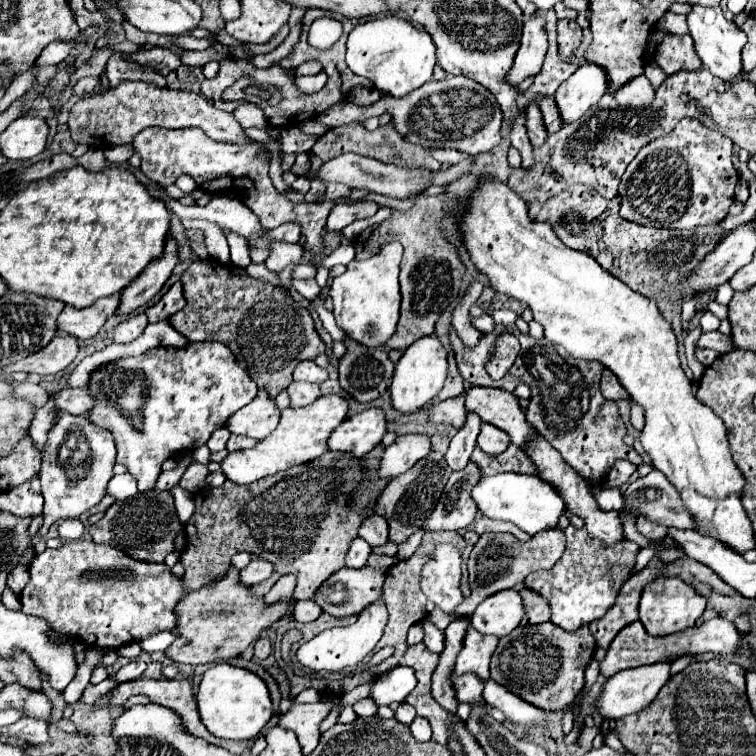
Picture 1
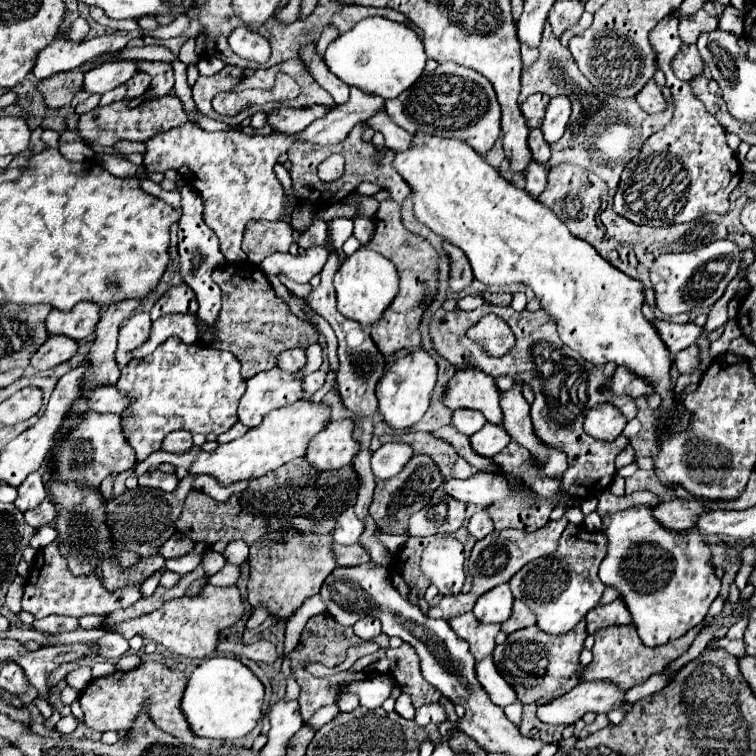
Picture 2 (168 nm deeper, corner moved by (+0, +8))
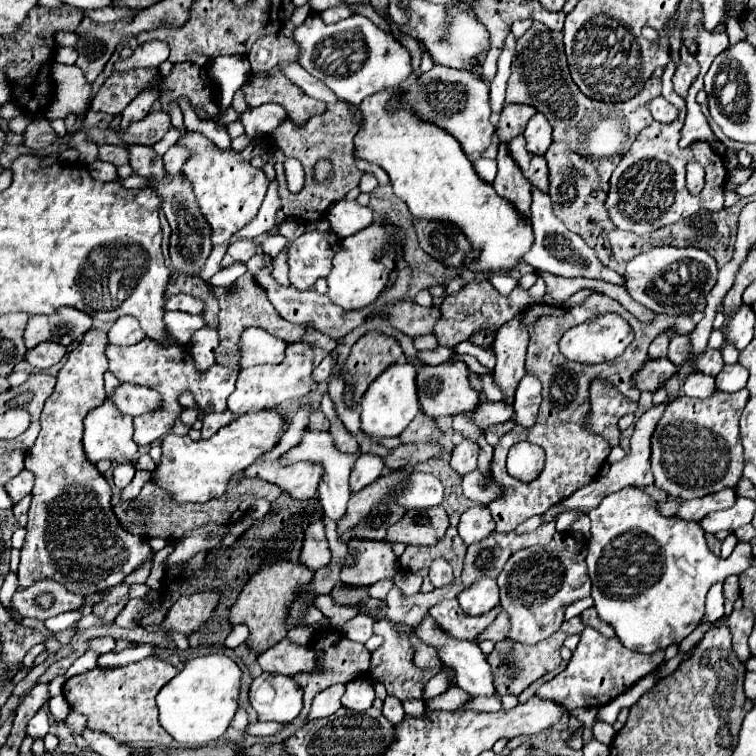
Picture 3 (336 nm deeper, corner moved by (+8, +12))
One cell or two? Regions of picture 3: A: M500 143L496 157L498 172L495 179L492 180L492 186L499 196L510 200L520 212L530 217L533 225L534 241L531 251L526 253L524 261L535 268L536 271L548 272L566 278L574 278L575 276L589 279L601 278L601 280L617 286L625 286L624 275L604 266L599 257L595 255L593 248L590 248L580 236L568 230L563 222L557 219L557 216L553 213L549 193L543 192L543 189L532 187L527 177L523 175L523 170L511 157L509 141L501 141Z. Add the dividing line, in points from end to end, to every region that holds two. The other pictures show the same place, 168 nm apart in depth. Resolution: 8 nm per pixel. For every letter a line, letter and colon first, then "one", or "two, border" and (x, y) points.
A: two, border (532, 187), (530, 190), (531, 202), (528, 209), (530, 216)

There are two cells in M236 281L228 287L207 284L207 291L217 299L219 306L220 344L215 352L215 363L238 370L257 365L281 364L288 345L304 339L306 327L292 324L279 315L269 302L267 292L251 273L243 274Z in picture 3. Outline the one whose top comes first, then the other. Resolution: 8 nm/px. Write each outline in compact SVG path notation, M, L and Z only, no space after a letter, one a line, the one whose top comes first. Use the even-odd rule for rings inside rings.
M246 273L236 281L234 285L228 287L207 284L209 286L207 291L217 299L219 306L218 333L220 344L215 352L216 364L227 368L242 369L240 363L240 341L241 335L247 328L261 328L263 331L268 332L268 334L284 340L288 345L304 339L306 327L300 326L299 324L292 324L285 320L283 316L279 315L279 312L269 302L267 292L265 292L262 285L259 285L258 281L255 281L254 275Z
M247 328L241 335L242 369L257 365L279 365L283 362L288 344L261 328Z

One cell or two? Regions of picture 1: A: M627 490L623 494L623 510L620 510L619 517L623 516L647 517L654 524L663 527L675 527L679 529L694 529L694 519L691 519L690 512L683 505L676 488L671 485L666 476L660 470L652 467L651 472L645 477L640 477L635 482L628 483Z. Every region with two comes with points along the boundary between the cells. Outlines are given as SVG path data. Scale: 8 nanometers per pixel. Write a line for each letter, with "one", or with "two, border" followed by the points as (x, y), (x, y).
A: one

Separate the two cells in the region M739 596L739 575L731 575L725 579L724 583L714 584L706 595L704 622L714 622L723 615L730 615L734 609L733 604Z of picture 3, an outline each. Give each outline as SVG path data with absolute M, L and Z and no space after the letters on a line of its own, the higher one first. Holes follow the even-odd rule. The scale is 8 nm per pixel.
M731 575L725 579L723 585L724 596L724 612L725 615L730 615L734 609L733 604L740 596L740 578L739 575Z
M724 583L714 584L706 595L705 617L703 617L706 623L714 622L725 615L723 585Z

